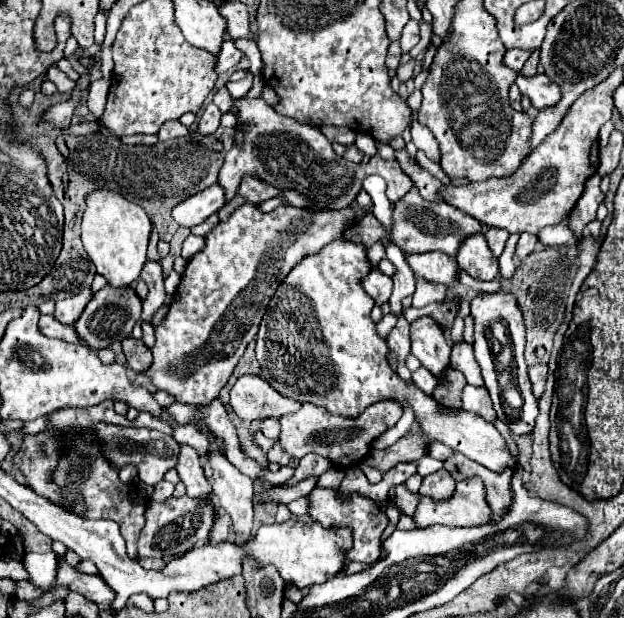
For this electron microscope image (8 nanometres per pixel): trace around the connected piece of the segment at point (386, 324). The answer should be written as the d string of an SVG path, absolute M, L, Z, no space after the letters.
M386 314L386 316L383 316L382 320L376 324L376 332L378 332L382 338L386 338L396 322L397 317L394 316L394 314Z

